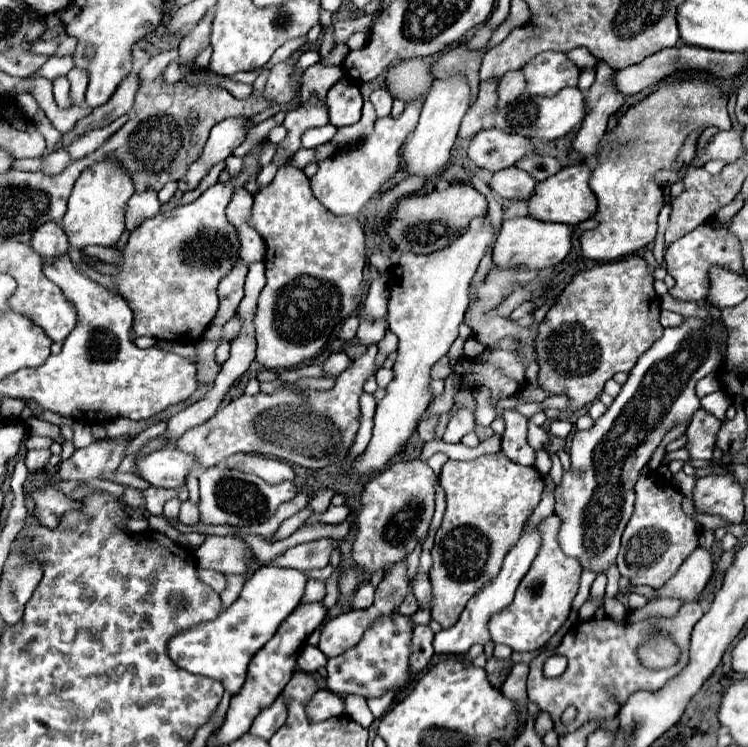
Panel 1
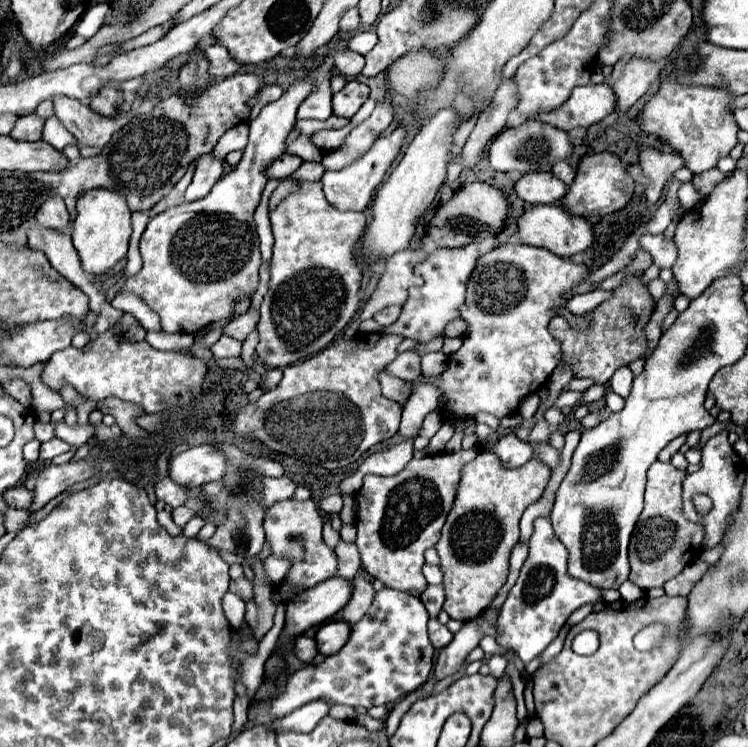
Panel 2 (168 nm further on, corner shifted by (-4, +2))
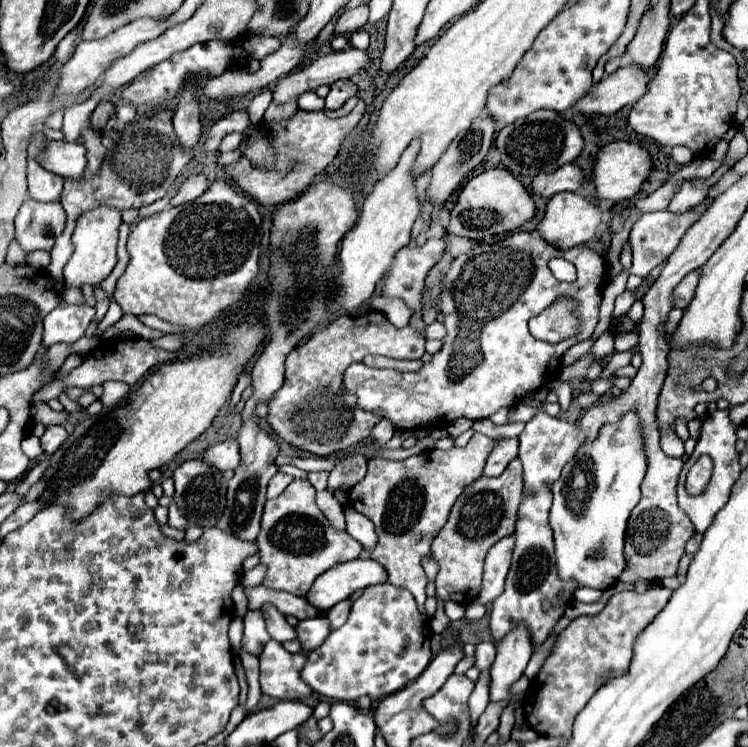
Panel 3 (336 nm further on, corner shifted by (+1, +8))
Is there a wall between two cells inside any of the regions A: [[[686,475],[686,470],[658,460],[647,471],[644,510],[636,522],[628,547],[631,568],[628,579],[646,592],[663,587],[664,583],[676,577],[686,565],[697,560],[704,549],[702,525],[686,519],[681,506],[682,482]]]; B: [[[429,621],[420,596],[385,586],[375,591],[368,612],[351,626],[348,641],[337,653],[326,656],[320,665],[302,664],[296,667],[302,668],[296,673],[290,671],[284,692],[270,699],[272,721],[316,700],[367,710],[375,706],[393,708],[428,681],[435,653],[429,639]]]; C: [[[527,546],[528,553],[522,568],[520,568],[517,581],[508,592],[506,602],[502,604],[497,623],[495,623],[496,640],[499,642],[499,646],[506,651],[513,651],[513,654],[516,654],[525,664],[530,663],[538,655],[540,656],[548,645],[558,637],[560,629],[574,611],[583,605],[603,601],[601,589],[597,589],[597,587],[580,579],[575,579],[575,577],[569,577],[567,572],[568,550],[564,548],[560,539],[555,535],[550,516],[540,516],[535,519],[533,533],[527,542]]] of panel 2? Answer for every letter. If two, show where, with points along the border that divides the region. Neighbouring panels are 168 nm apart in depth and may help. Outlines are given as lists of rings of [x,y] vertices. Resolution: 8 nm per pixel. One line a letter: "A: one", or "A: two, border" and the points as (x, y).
A: one
B: one
C: one

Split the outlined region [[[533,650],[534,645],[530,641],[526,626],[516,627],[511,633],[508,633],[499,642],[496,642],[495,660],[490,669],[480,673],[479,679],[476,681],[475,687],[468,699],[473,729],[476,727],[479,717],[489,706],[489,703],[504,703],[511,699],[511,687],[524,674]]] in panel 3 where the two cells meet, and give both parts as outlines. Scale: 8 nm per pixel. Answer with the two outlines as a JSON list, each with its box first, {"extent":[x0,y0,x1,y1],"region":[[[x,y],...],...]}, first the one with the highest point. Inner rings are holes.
[{"extent":[490,626,533,703],"region":[[[526,626],[516,627],[496,642],[496,657],[490,667],[490,703],[504,703],[511,699],[511,687],[524,674],[533,650]]]},{"extent":[468,669,490,729],"region":[[[490,669],[480,673],[479,679],[476,681],[475,687],[468,699],[470,718],[473,729],[476,727],[476,723],[478,722],[479,717],[482,715],[482,713],[485,712],[485,709],[487,709],[490,703],[490,673]]]}]

